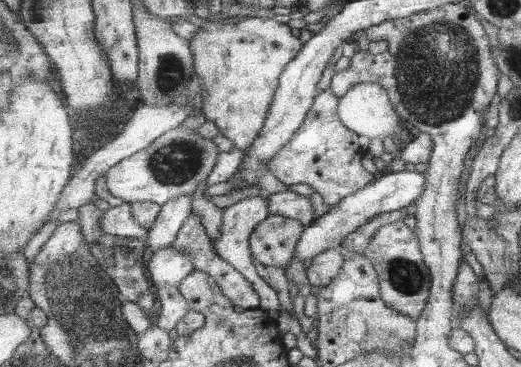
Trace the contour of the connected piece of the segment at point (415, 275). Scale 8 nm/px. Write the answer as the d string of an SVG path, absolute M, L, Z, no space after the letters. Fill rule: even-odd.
M403 221L384 225L372 237L370 245L364 252L378 270L381 294L385 302L406 316L420 318L429 305L432 278L430 267L426 265L421 251L421 242L414 229L406 226Z

